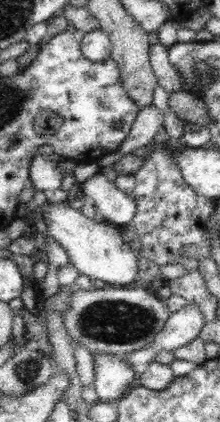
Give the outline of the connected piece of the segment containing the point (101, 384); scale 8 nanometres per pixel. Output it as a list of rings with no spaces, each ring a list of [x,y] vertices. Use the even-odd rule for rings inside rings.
[[[101,352],[94,361],[93,387],[98,401],[116,402],[137,382],[138,375],[121,354]]]

